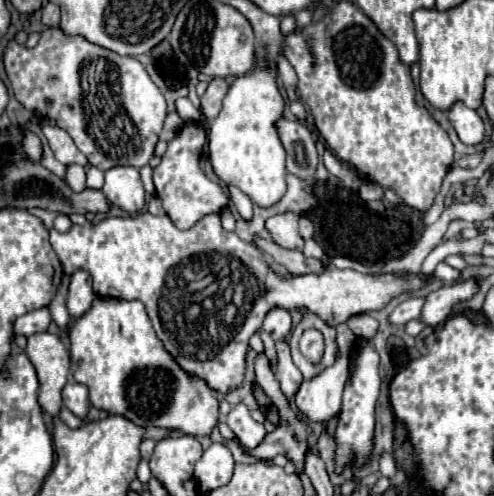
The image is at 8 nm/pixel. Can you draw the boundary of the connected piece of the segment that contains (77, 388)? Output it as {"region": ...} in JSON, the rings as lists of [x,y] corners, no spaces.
{"region":[[[66,383],[66,387],[62,389],[62,401],[64,405],[78,417],[86,417],[88,413],[88,389],[80,383]]]}

